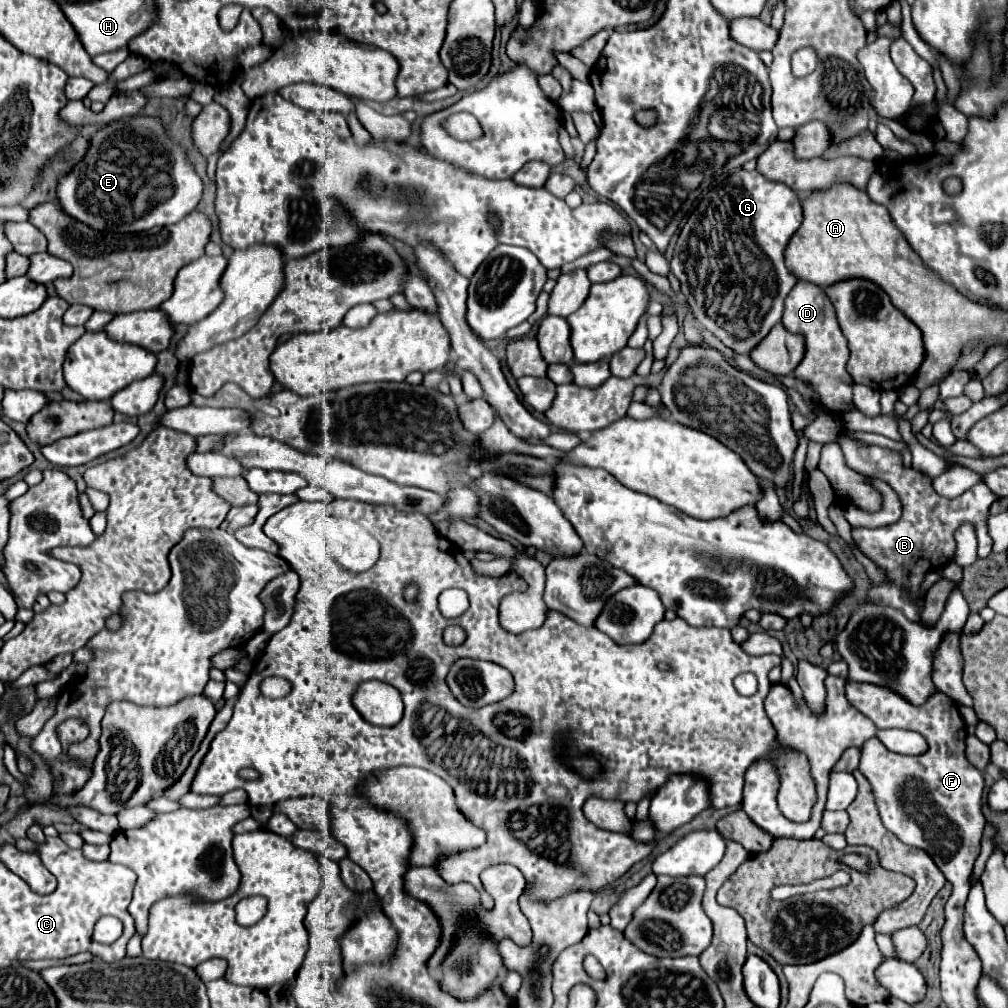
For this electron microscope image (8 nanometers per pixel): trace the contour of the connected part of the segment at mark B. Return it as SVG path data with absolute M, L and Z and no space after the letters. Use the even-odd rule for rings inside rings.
M848 437L838 439L838 445L844 451L848 467L852 467L860 475L872 475L872 477L886 481L898 493L902 501L902 517L894 525L878 527L878 529L852 529L852 537L858 543L860 551L866 557L870 557L876 565L884 567L888 573L888 579L892 581L892 585L886 585L886 587L872 587L868 597L876 605L900 609L910 621L918 621L920 619L918 609L900 595L900 587L906 587L912 591L914 597L920 597L918 587L924 575L928 571L940 569L952 559L954 549L956 549L954 533L962 523L974 525L976 535L978 535L978 557L988 557L992 551L992 539L986 529L986 519L988 519L988 509L996 495L990 491L988 485L974 485L960 497L946 499L934 491L932 481L928 477L920 475L914 469L906 469L902 465L900 453L892 449L882 449L876 445L864 445Z

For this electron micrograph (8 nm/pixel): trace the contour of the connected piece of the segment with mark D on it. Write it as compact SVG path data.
M798 281L794 285L794 289L788 293L788 297L784 299L782 325L794 335L802 335L804 343L806 343L804 359L800 361L800 365L794 369L792 375L798 381L808 383L808 387L818 395L818 403L828 413L846 415L846 413L854 411L856 409L856 405L852 401L854 379L848 377L848 369L846 369L850 351L846 345L846 337L842 335L842 331L838 327L834 307L828 301L828 297L824 295L824 289L814 283Z

